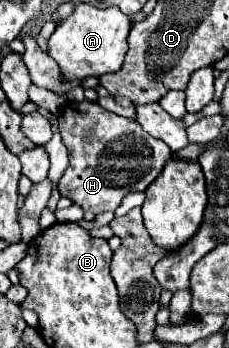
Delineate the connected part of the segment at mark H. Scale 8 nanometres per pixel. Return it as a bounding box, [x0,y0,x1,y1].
[58,101,172,211]

